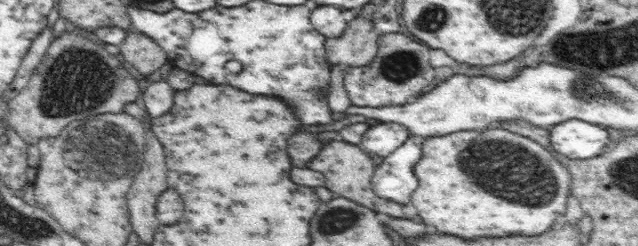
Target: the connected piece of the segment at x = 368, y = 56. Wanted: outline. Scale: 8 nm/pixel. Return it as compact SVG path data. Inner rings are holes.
M368 16L348 20L342 36L326 38L326 59L332 65L364 66L376 56L379 38L380 33Z

